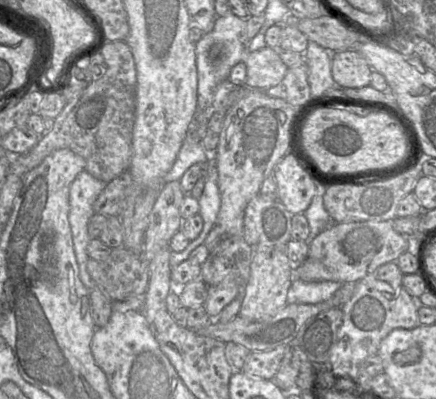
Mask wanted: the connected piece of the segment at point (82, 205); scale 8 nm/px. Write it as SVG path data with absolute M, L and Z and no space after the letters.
M87 171L80 172L69 189L69 223L72 232L73 248L79 267L82 283L92 290L97 285L87 270L87 245L91 240L88 221L95 214L93 204L107 183L94 178Z

